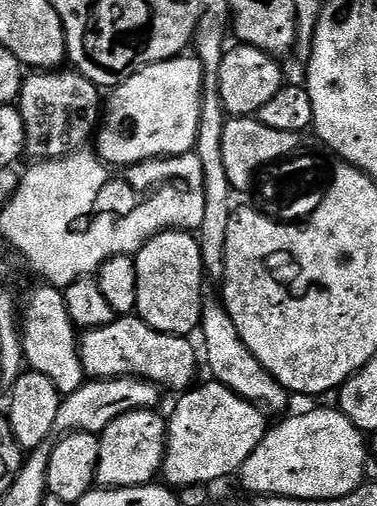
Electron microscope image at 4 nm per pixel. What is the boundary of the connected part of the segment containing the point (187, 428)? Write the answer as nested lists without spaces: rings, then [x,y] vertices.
[[[215,382],[197,383],[179,397],[172,417],[167,417],[168,449],[164,451],[162,476],[173,489],[183,490],[197,486],[212,486],[215,480],[224,480],[227,476],[235,477],[240,467],[254,454],[270,427],[269,417],[249,400],[243,400],[234,390]]]

